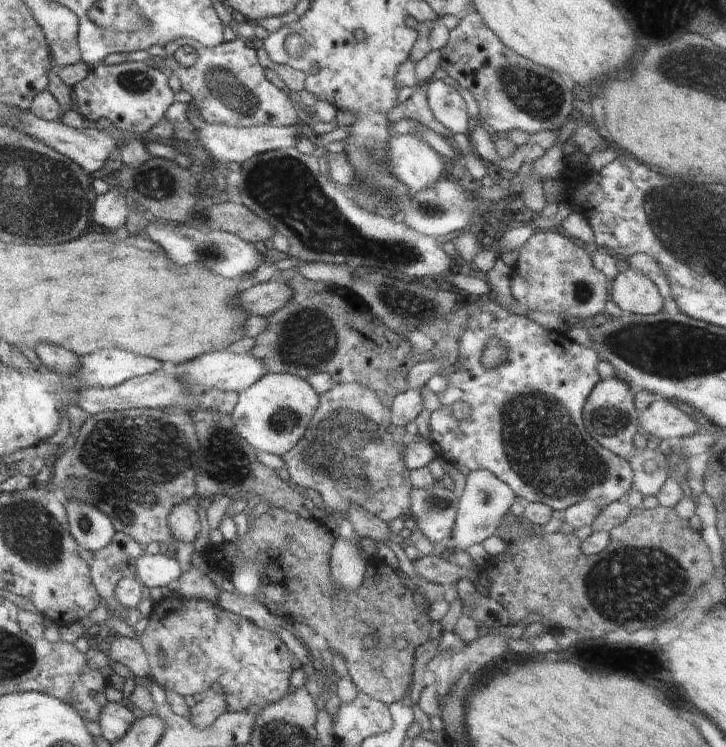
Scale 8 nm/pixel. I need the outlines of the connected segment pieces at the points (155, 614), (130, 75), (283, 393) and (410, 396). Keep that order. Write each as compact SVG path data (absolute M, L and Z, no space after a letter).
M163 598L155 603L149 621L146 630L138 636L138 642L148 658L150 678L162 689L173 690L183 697L204 696L212 684L220 684L230 712L247 710L257 702L281 700L287 694L294 666L301 666L276 633L203 599Z
M128 62L114 66L96 66L90 68L89 74L72 88L74 107L89 125L101 118L112 122L112 130L142 136L164 118L167 109L175 102L175 94L169 86L168 72L150 62Z
M270 371L255 384L238 393L238 404L231 413L231 418L240 437L256 451L282 457L308 431L318 406L319 395L305 379Z
M408 387L404 393L399 393L393 398L391 411L391 423L393 430L405 427L406 424L415 420L424 410L424 398L422 387Z

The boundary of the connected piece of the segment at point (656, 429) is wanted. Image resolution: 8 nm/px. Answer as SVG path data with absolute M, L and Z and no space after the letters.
M661 396L640 417L640 431L646 436L655 435L662 441L688 437L698 430L696 420L684 414L681 406Z

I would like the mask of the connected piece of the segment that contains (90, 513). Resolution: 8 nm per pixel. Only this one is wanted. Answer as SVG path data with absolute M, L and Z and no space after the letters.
M66 501L67 520L72 539L80 550L97 552L104 549L115 536L115 529L106 514L90 504Z

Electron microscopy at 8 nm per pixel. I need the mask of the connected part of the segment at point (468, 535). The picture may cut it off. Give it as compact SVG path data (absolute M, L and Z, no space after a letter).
M485 469L471 471L465 477L464 491L457 500L457 514L452 540L449 542L452 553L465 551L474 544L481 544L488 537L496 535L510 507L515 502L514 492L508 484L499 480L492 472Z

